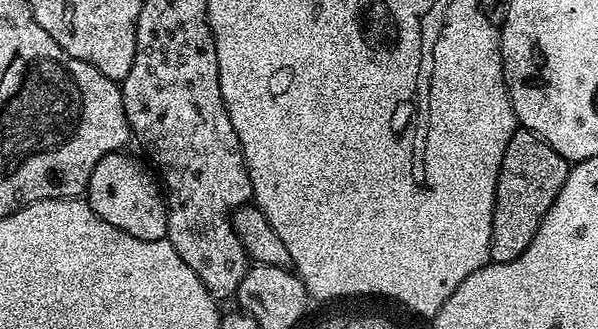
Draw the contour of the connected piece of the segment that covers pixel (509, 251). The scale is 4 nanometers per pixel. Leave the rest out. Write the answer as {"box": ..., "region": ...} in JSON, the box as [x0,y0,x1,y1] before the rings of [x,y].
{"box":[489,127,570,263],"region":[[[520,127],[515,130],[507,151],[503,151],[495,191],[489,248],[493,261],[511,263],[511,259],[519,259],[527,251],[531,239],[535,239],[535,231],[539,231],[539,223],[543,223],[543,215],[551,211],[551,203],[555,203],[570,168],[570,162],[564,161],[539,135]]]}

